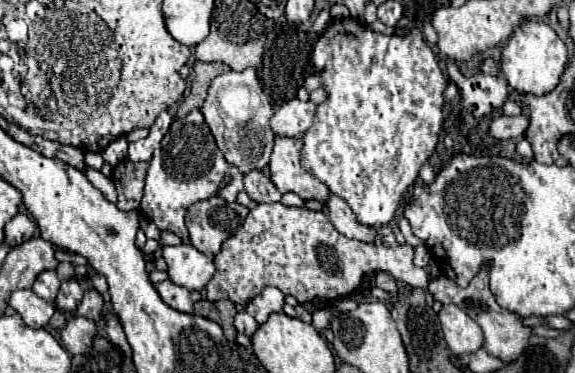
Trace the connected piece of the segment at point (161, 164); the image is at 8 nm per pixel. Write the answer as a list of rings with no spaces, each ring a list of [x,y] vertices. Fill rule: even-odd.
[[[191,110],[183,118],[175,118],[169,132],[161,140],[161,150],[153,154],[145,178],[145,194],[141,200],[141,214],[155,222],[159,230],[169,230],[181,236],[189,236],[185,230],[185,212],[191,204],[219,196],[227,204],[236,201],[237,194],[243,190],[243,174],[227,164],[225,156],[215,144],[215,138],[209,126],[203,120],[201,110]],[[223,178],[231,178],[229,184],[223,184]]]

